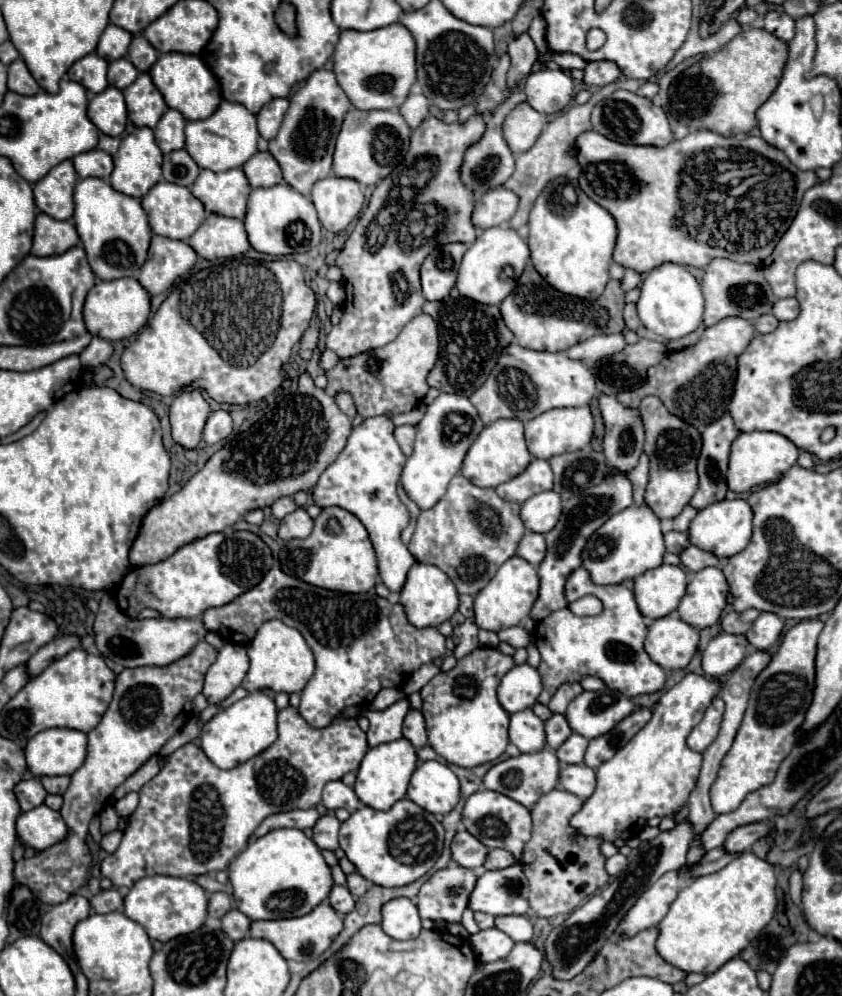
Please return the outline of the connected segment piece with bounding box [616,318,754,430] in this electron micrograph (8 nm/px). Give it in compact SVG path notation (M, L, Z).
M720 320L716 326L706 328L692 348L684 352L670 352L660 364L652 366L648 372L648 384L644 388L638 388L628 394L618 394L616 398L626 408L638 408L644 396L658 396L662 404L666 404L670 414L702 430L728 410L736 378L736 358L746 350L752 338L754 326L748 320Z

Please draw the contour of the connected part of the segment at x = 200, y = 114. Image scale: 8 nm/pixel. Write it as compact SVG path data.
M178 52L162 54L148 74L154 80L154 86L162 92L168 108L178 108L178 112L182 112L186 120L204 120L222 102L222 92L220 92L220 84L216 76L198 56L188 56Z

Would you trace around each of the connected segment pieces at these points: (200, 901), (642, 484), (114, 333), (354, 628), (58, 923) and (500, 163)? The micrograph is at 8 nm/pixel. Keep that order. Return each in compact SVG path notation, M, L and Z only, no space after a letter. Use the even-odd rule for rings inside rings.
M146 876L138 880L138 884L134 884L124 898L124 914L142 924L152 940L160 942L198 930L206 920L206 906L206 892L194 880L172 876Z
M642 454L638 460L638 466L634 470L630 470L628 474L632 486L634 486L634 502L638 506L644 504L644 490L646 490L646 482L648 482L648 456Z
M122 278L122 280L110 280L110 282L98 280L96 286L86 296L82 314L84 314L86 330L92 336L98 336L110 342L124 340L134 336L146 324L150 316L150 294L134 278Z
M278 566L270 568L260 584L230 604L208 608L202 622L234 644L250 644L254 632L266 620L282 620L296 628L316 658L316 672L300 694L300 714L314 726L324 728L350 706L368 706L380 688L396 688L422 664L444 656L444 636L436 628L416 628L408 622L404 608L380 598L376 592L342 594L306 584L284 574Z
M74 894L66 902L52 906L52 910L48 910L42 918L40 938L66 960L74 976L78 976L80 968L72 950L72 930L80 920L88 916L90 916L90 902L84 896Z
M514 88L512 90L512 96L508 100L504 100L492 116L486 118L486 132L482 134L482 140L478 140L476 144L472 144L468 150L466 150L466 156L462 160L462 172L460 174L460 180L462 184L466 184L468 190L472 190L474 194L478 192L488 192L490 188L500 188L514 172L514 156L506 144L506 140L502 138L502 122L504 122L504 116L518 104L526 100L526 96L522 94L520 88Z

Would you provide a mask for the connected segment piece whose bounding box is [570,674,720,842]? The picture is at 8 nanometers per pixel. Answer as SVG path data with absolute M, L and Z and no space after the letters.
M688 674L674 688L670 688L666 694L662 694L658 704L654 706L650 722L622 750L618 750L614 754L614 758L606 760L596 770L594 794L570 818L570 826L574 828L574 832L578 832L578 836L600 838L604 842L614 842L618 838L628 840L628 838L638 836L650 818L672 816L676 810L680 810L684 806L690 792L694 790L694 784L698 780L698 772L702 766L702 754L698 754L686 746L686 736L702 720L706 708L710 706L712 698L718 694L718 690L720 690L720 686L716 684L714 678Z

